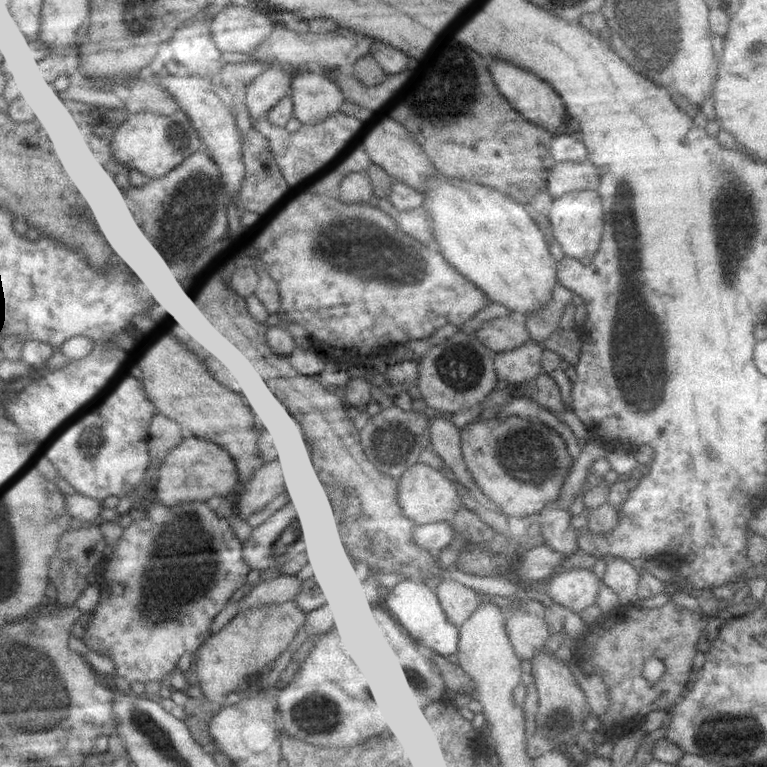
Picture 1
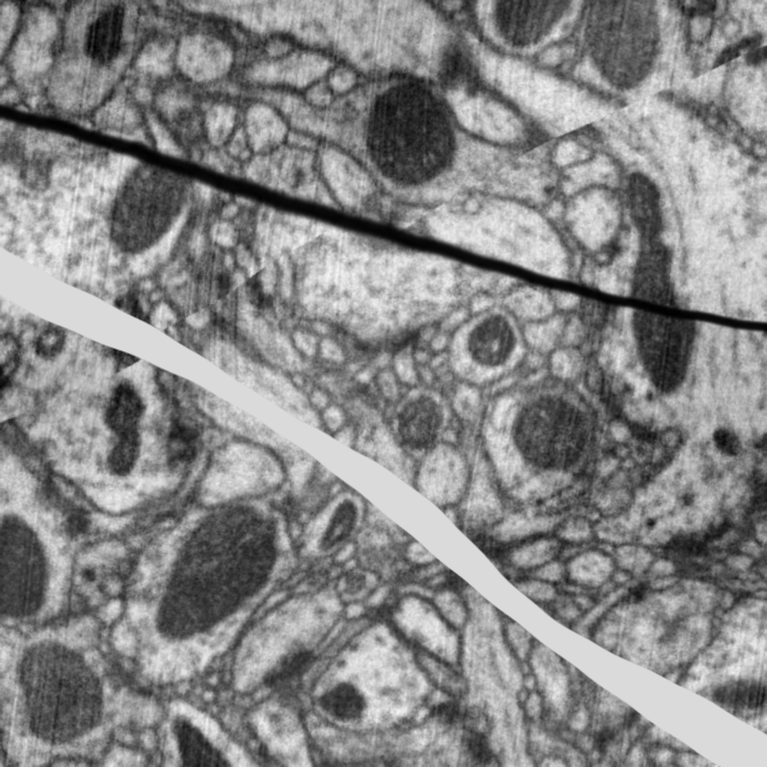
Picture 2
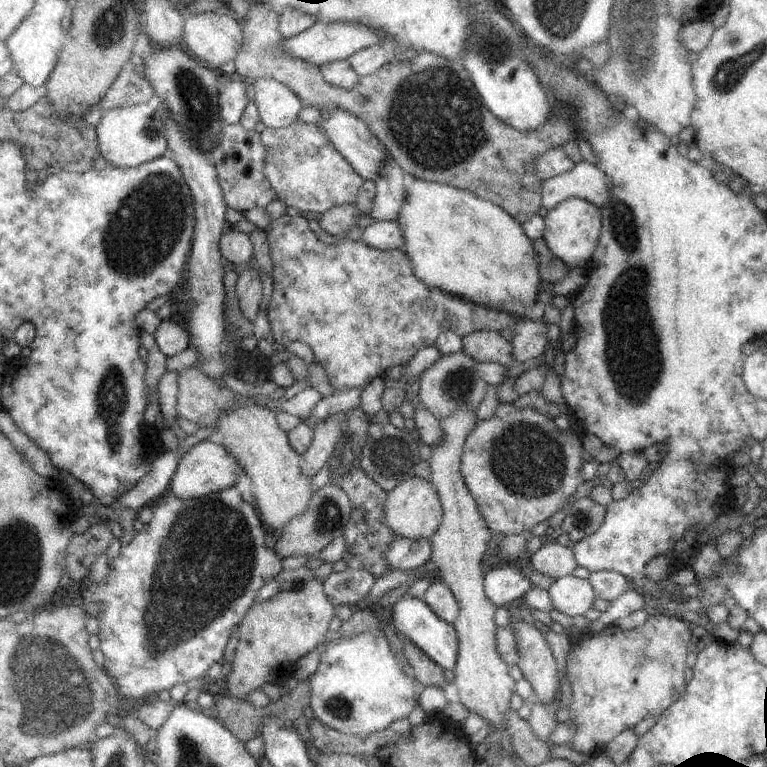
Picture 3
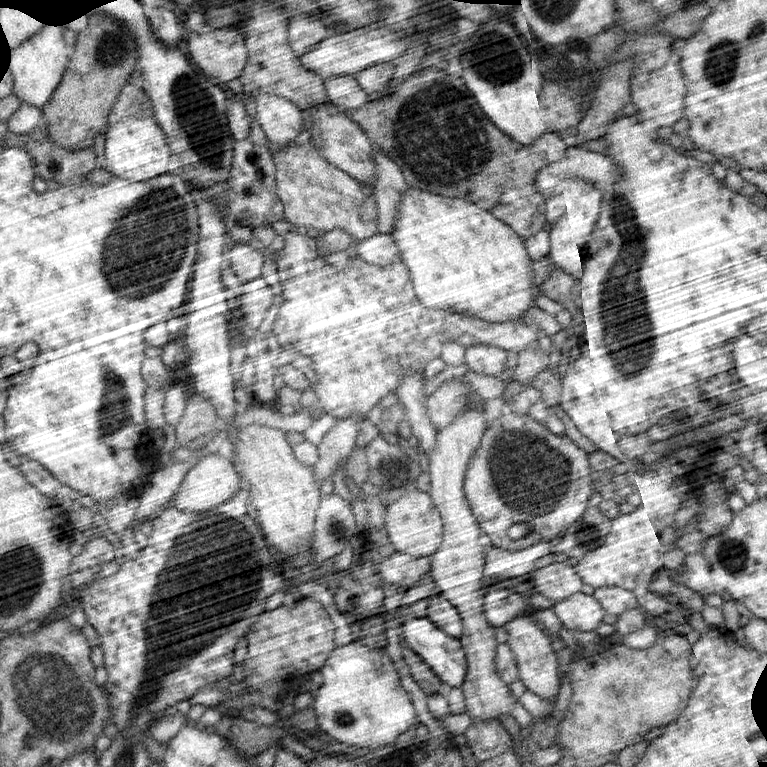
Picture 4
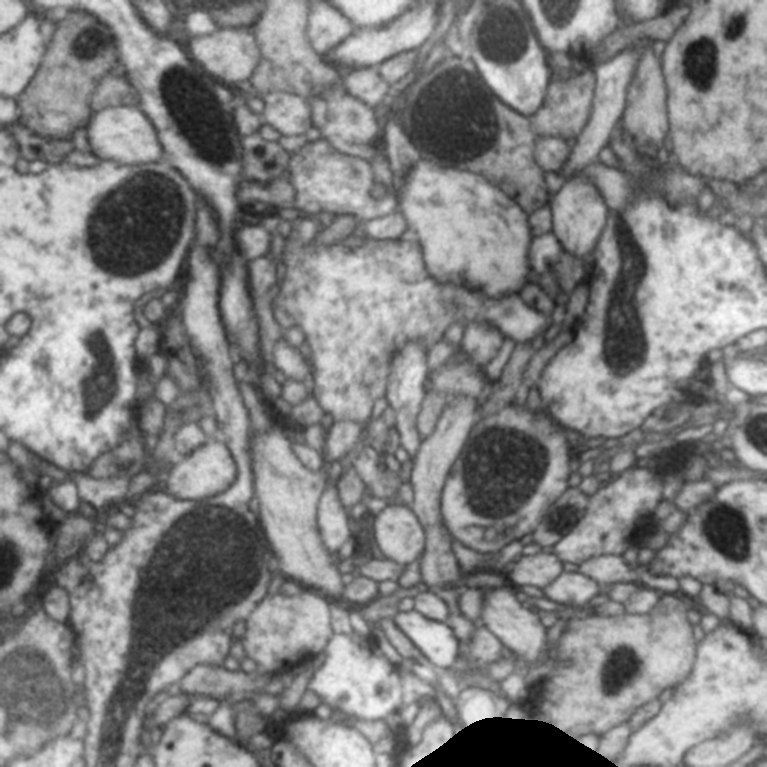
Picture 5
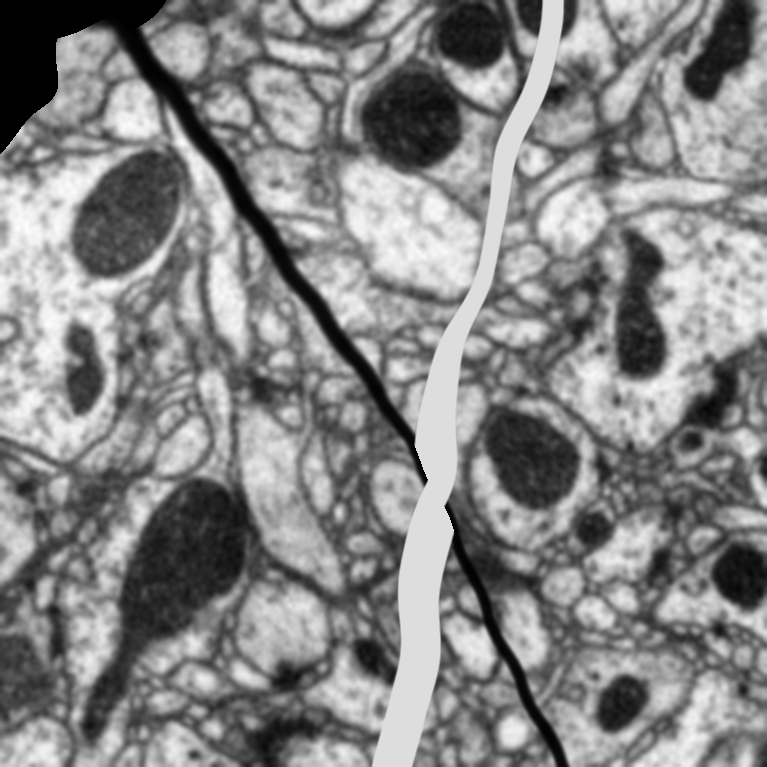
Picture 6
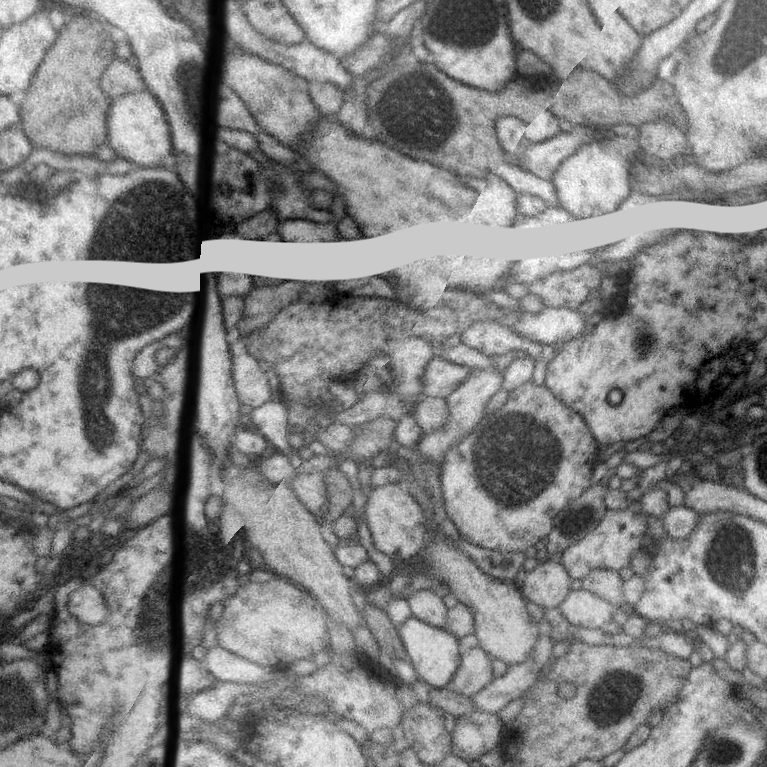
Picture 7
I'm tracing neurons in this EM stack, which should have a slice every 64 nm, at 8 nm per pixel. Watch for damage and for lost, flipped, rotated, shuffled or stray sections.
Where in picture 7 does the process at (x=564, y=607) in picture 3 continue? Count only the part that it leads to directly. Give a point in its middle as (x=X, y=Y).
(x=582, y=610)

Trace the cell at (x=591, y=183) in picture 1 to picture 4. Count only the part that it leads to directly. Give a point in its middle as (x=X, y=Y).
(x=594, y=168)

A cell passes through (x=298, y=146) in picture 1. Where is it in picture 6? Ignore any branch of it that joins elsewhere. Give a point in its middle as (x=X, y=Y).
(x=282, y=179)

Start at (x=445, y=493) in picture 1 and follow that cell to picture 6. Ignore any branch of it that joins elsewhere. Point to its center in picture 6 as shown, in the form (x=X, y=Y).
(x=400, y=497)

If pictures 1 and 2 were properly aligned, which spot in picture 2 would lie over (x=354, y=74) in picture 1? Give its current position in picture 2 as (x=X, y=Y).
(x=303, y=99)

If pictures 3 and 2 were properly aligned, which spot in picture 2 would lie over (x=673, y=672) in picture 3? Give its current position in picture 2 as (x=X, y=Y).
(x=702, y=627)

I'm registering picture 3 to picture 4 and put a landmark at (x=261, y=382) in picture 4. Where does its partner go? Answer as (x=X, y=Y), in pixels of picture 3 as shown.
(x=256, y=367)

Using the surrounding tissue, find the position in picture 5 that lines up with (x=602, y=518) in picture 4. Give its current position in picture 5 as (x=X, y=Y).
(x=578, y=499)

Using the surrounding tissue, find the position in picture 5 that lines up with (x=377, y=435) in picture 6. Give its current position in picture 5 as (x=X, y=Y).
(x=380, y=484)

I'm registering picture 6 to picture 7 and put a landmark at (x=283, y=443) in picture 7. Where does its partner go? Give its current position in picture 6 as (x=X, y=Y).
(x=300, y=393)

